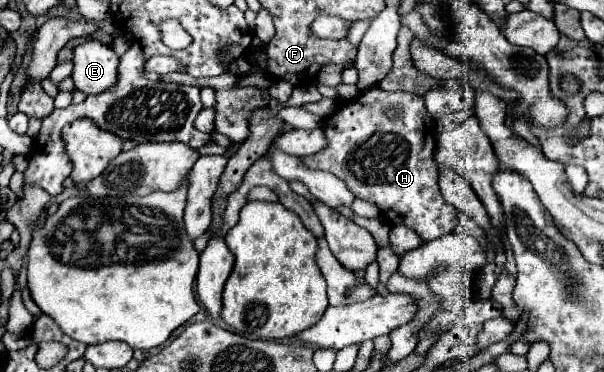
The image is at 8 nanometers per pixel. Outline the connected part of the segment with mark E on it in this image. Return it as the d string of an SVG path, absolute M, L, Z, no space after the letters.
M84 42L74 50L74 88L86 96L106 92L118 84L118 54L100 42Z

